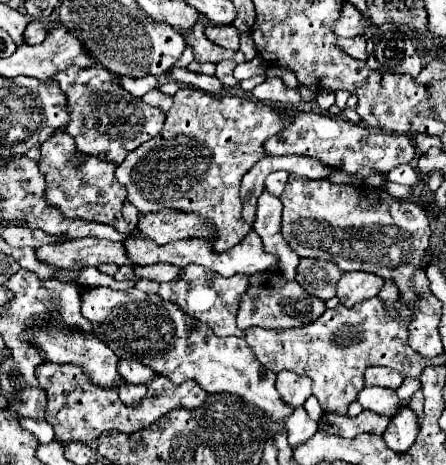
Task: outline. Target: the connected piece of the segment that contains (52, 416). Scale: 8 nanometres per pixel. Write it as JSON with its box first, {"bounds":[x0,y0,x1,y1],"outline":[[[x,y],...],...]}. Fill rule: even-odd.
{"bounds":[36,362,208,444],"outline":[[[42,362],[36,368],[36,378],[48,394],[46,420],[52,424],[52,428],[56,432],[56,440],[60,440],[64,444],[70,444],[70,442],[90,444],[106,430],[118,430],[118,432],[126,432],[126,434],[138,432],[138,430],[152,426],[158,418],[162,418],[164,414],[168,414],[174,408],[194,410],[194,408],[202,406],[208,396],[194,380],[188,380],[188,382],[182,382],[180,386],[176,386],[168,378],[156,376],[156,382],[152,382],[148,386],[148,394],[146,394],[144,402],[140,402],[138,408],[128,408],[120,402],[116,390],[104,392],[104,388],[94,386],[84,376],[84,372],[72,364]]]}

